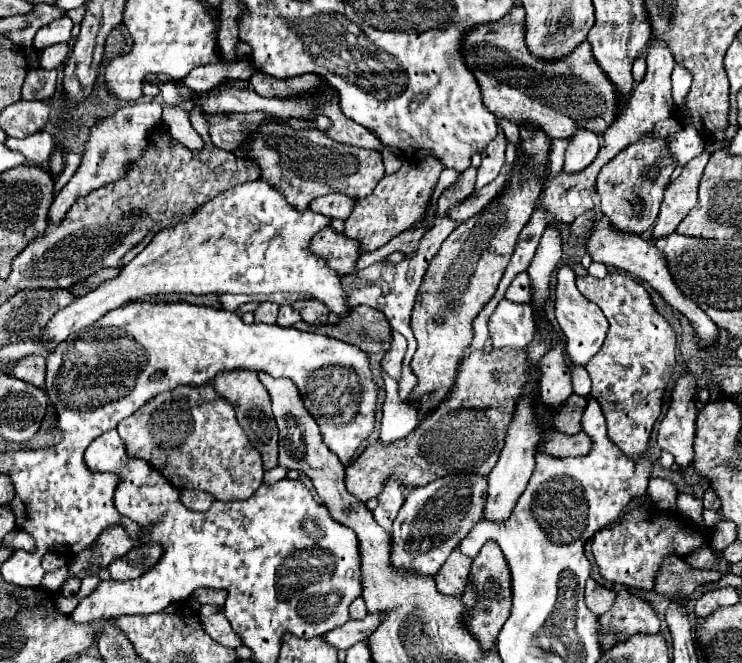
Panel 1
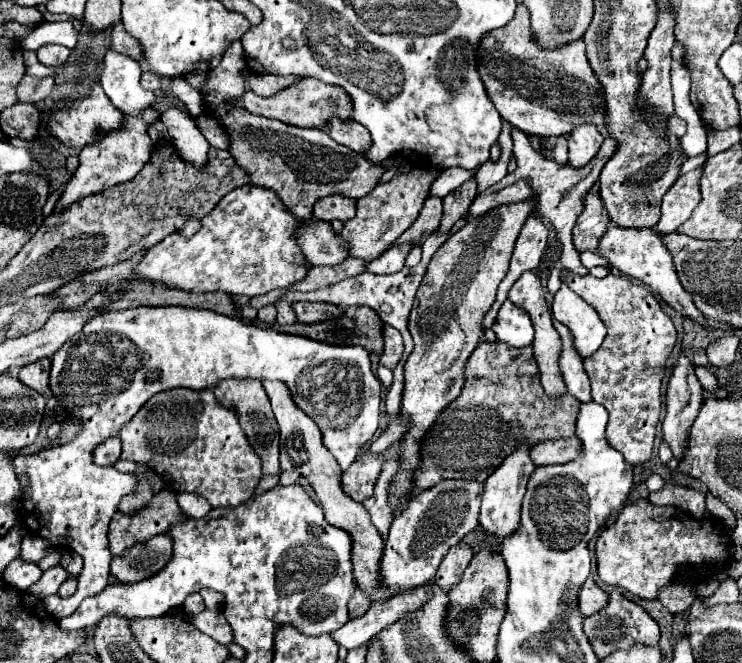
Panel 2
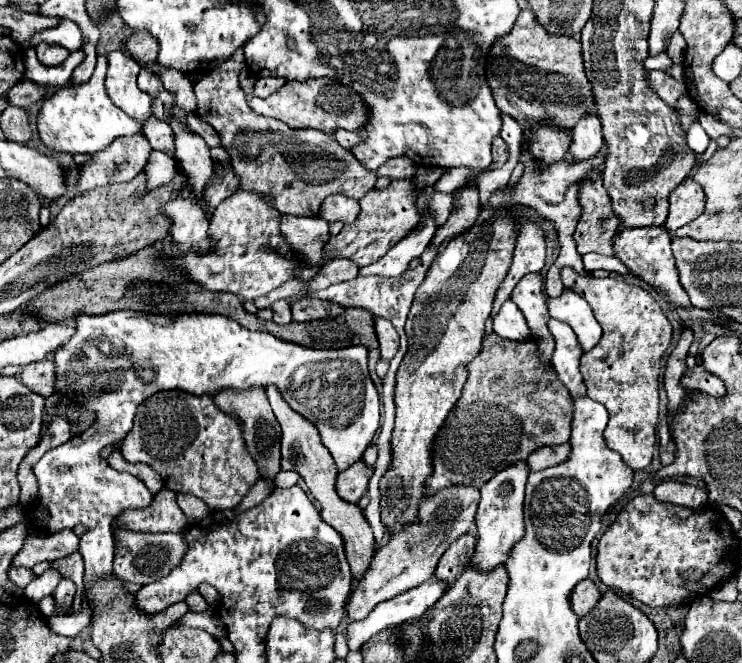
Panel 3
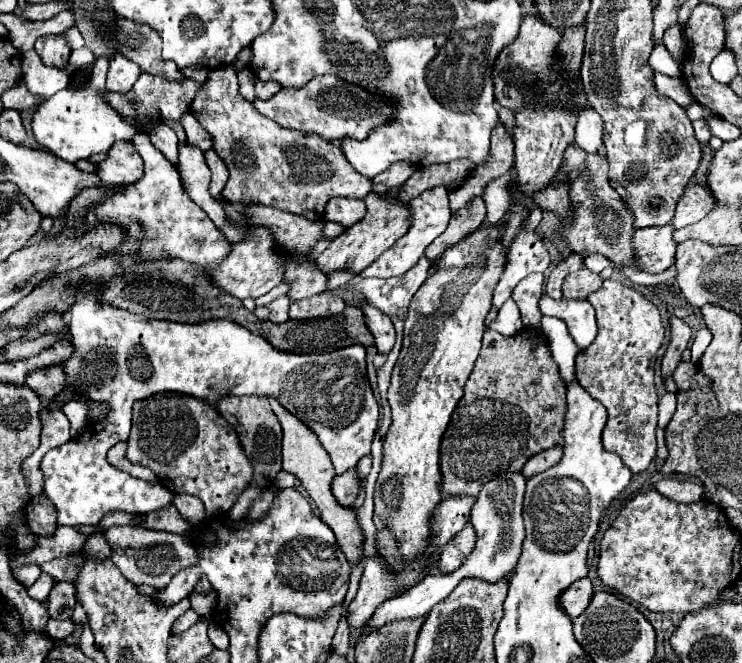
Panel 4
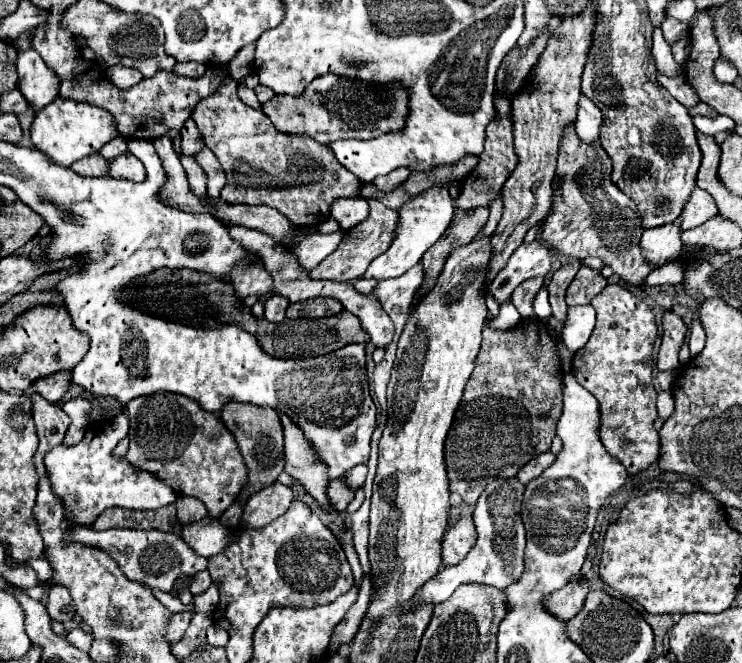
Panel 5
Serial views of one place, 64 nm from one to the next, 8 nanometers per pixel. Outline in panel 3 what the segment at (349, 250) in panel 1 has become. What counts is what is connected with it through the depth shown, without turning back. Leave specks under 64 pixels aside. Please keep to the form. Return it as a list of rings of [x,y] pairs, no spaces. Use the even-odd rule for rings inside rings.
[[[282,216],[282,234],[286,238],[286,242],[292,246],[292,250],[306,260],[308,264],[316,264],[322,266],[324,260],[324,244],[330,238],[330,230],[328,230],[328,222],[318,218],[318,216],[310,216],[310,218],[302,218],[302,216]]]

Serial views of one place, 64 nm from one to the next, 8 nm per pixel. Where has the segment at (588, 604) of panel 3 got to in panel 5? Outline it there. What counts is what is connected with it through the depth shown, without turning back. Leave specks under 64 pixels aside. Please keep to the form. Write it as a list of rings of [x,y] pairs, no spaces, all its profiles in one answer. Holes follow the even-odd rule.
[[[582,576],[580,580],[574,580],[572,584],[552,592],[548,600],[544,600],[544,606],[560,620],[570,620],[572,616],[576,616],[576,610],[584,606],[584,598],[588,596],[588,592],[590,592],[590,584]]]

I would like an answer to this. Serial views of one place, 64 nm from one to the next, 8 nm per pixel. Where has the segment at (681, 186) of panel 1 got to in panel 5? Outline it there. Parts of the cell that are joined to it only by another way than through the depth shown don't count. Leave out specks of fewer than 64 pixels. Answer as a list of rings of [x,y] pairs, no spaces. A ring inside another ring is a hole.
[[[694,188],[692,196],[688,198],[688,204],[684,204],[684,212],[680,214],[680,228],[682,230],[696,228],[704,224],[704,220],[712,218],[714,214],[718,214],[714,198],[702,188]]]

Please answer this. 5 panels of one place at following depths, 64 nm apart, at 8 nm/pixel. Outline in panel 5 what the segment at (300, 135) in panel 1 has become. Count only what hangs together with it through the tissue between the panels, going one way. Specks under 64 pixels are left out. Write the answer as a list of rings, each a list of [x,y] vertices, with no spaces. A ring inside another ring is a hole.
[[[228,76],[224,80],[224,88],[220,92],[206,96],[196,104],[192,118],[198,124],[200,134],[204,136],[206,146],[218,156],[224,172],[226,172],[226,186],[222,188],[222,200],[228,204],[266,204],[288,216],[298,226],[316,226],[328,218],[328,210],[332,200],[336,198],[356,198],[356,192],[360,192],[360,180],[338,164],[338,160],[332,156],[332,148],[324,144],[316,144],[316,140],[308,140],[308,136],[288,136],[286,132],[278,132],[274,124],[264,116],[262,110],[254,110],[248,104],[244,104],[238,94],[238,82]]]

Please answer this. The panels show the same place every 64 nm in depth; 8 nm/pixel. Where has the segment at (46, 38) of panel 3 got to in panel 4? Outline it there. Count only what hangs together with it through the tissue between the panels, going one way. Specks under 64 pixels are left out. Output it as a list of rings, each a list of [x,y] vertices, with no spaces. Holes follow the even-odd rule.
[[[66,28],[62,32],[62,36],[64,36],[64,40],[66,40],[66,44],[68,44],[70,50],[76,50],[76,48],[84,46],[84,38],[82,38],[82,34],[80,34],[78,28]]]

